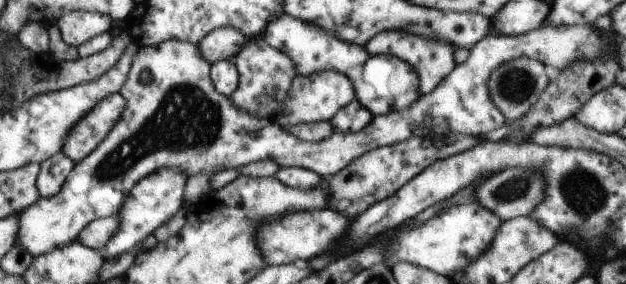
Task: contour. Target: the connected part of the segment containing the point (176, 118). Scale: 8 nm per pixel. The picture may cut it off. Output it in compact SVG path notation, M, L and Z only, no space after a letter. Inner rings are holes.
M592 24L539 27L521 36L485 35L485 38L470 48L469 58L463 64L456 64L449 76L445 76L429 94L421 96L417 102L413 102L403 112L390 112L386 115L374 116L371 122L359 132L347 134L335 132L319 142L309 142L299 140L297 136L289 134L275 121L261 120L257 116L251 116L249 112L237 108L228 96L219 94L210 77L212 63L203 60L197 45L187 41L170 40L150 47L139 47L139 54L135 55L129 78L120 91L127 106L125 106L121 118L117 120L115 128L91 154L76 163L65 186L57 195L51 196L51 198L40 197L37 202L18 214L21 217L21 230L18 232L16 241L23 250L27 250L32 257L38 257L74 243L78 240L81 232L94 220L118 215L123 202L133 192L133 188L146 176L154 175L163 168L179 168L183 174L191 177L201 174L201 172L209 174L209 172L227 170L227 168L231 170L231 168L259 162L259 160L273 160L281 167L304 168L328 179L362 154L395 144L395 142L399 144L401 140L415 137L418 133L433 130L442 135L446 133L477 135L493 132L506 123L503 114L497 110L495 103L491 100L488 86L489 77L501 64L526 56L540 60L544 65L567 70L577 60L601 58L605 54L605 50L609 48L605 44L605 38L599 36L597 26ZM145 70L149 72L149 82L141 80L141 72L145 72Z

